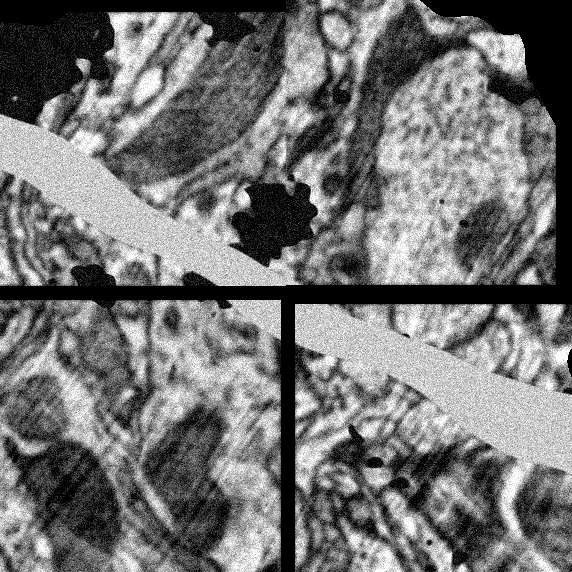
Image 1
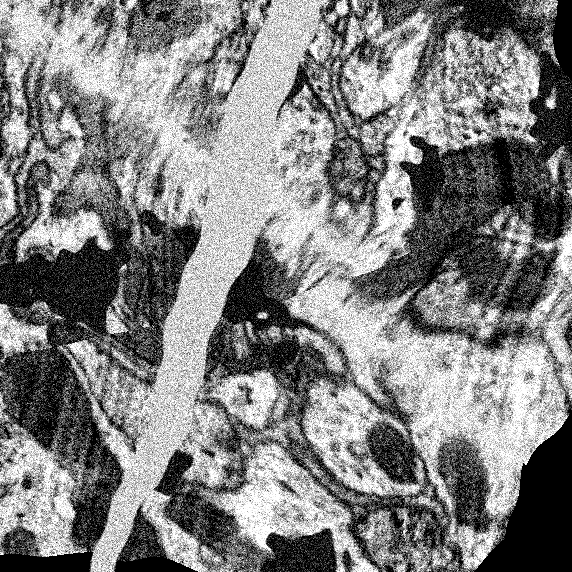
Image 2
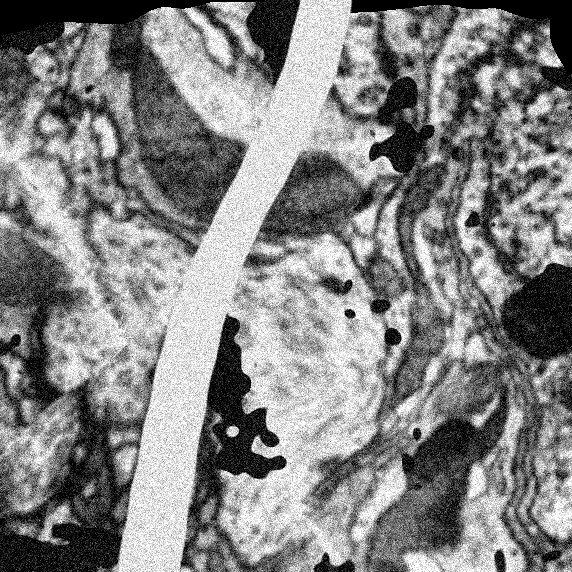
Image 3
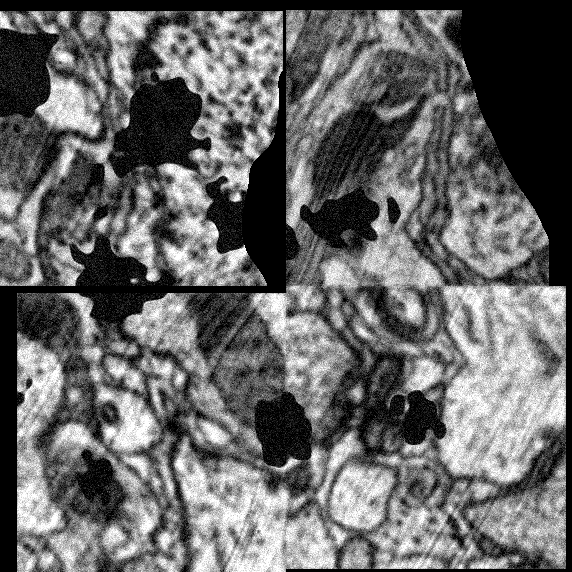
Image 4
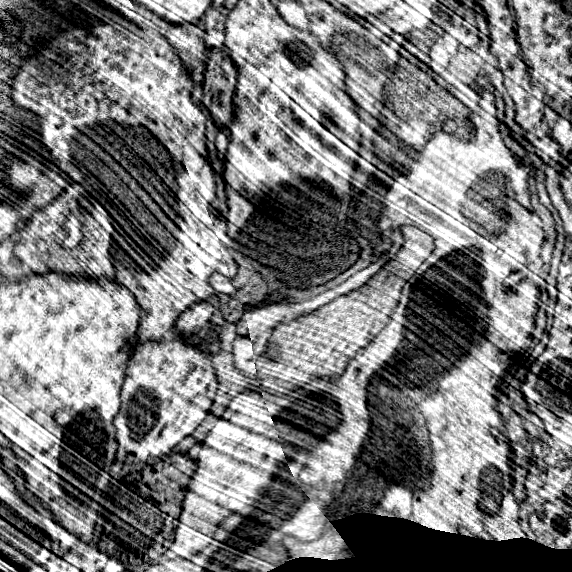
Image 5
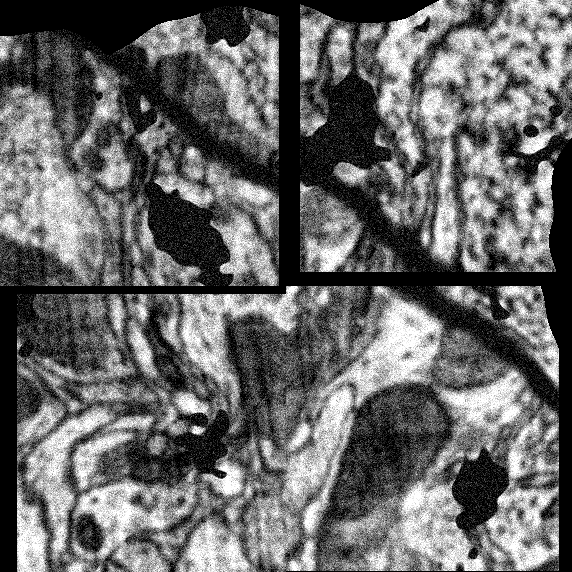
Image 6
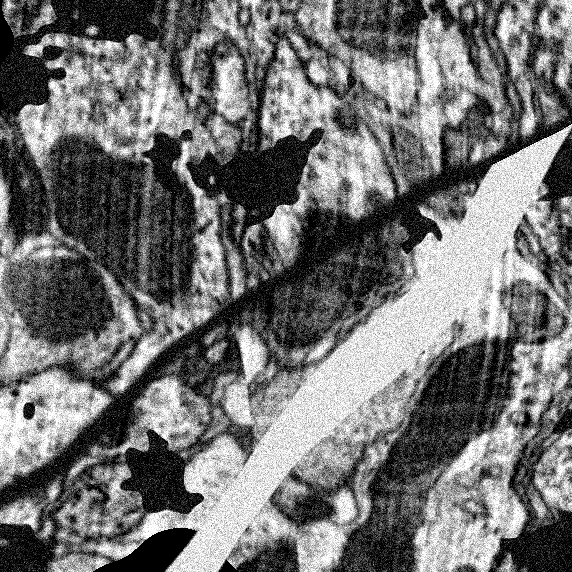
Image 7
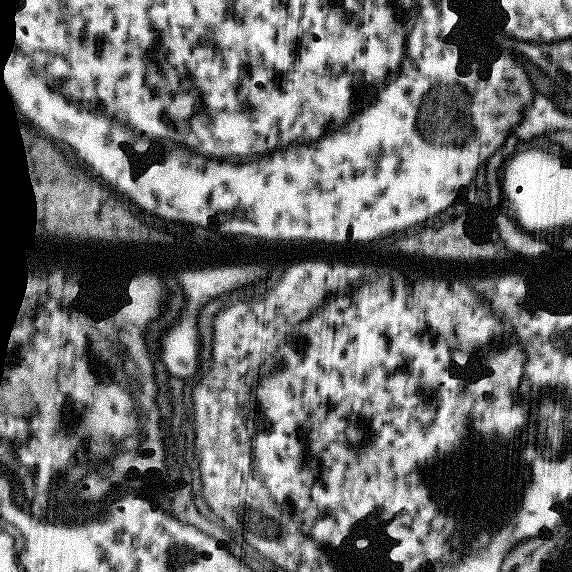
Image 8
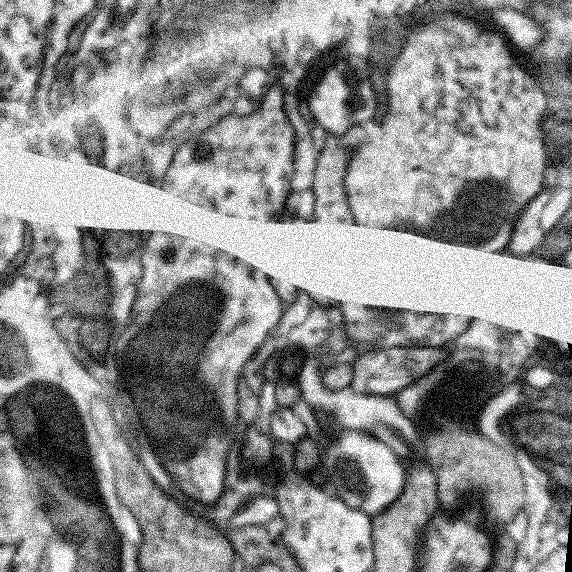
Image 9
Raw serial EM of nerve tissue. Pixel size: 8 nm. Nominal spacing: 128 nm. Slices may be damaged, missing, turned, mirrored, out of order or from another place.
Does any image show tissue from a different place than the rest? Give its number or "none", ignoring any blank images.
8

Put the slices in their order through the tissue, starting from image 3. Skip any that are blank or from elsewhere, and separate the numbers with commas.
3, 4, 1, 9, 6, 7, 2, 5

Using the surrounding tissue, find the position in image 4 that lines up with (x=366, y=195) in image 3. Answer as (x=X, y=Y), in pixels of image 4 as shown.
(x=58, y=160)

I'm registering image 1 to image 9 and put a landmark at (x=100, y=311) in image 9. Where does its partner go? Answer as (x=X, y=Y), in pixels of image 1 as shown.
(x=125, y=365)

